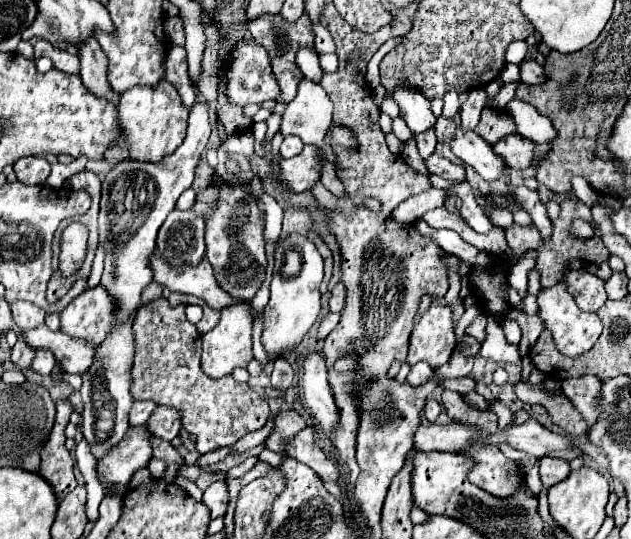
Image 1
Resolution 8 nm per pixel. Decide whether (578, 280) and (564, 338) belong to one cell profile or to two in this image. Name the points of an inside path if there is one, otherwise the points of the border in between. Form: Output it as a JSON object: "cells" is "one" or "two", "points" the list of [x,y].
{"cells":"two","points":[[559,283],[565,284],[566,292],[570,293],[575,298],[577,305],[583,311],[597,312]]}

